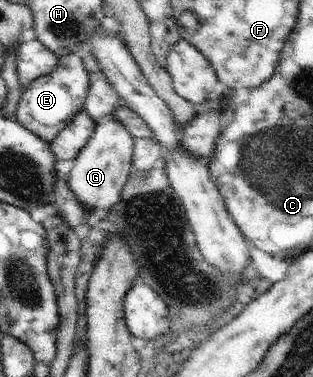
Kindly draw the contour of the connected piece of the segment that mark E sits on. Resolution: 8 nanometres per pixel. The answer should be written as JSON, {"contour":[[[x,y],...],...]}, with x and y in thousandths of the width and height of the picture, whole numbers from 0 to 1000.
{"contour":[[[227,141],[188,154],[179,178],[144,202],[125,204],[86,233],[73,236],[58,289],[51,321],[93,350],[121,361],[141,377],[160,382],[166,371],[198,347],[230,318],[265,292],[284,244],[281,191],[268,183],[265,156],[249,143]]]}

